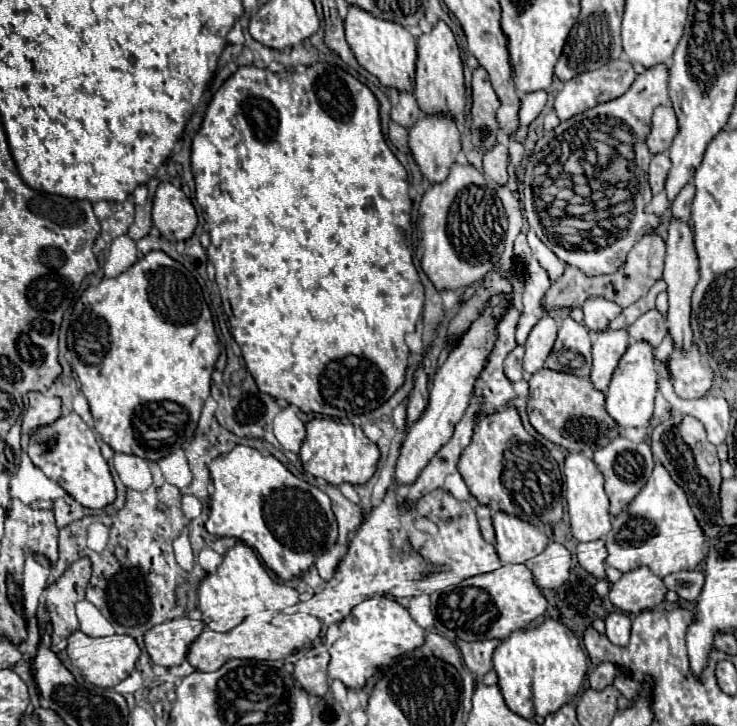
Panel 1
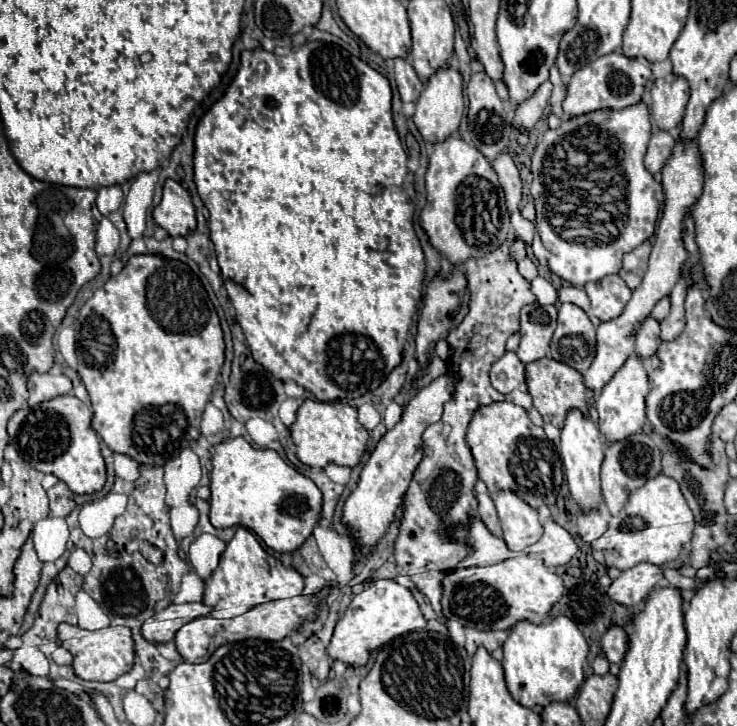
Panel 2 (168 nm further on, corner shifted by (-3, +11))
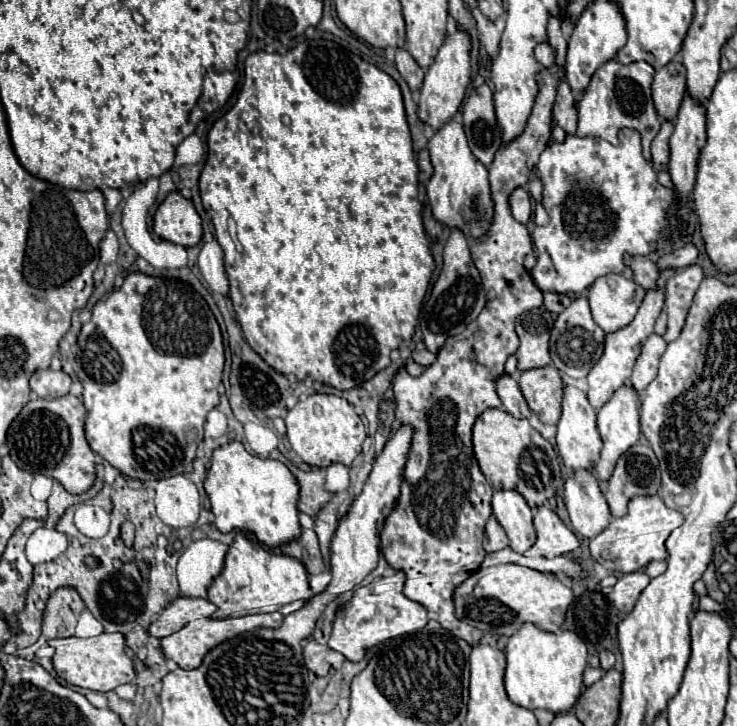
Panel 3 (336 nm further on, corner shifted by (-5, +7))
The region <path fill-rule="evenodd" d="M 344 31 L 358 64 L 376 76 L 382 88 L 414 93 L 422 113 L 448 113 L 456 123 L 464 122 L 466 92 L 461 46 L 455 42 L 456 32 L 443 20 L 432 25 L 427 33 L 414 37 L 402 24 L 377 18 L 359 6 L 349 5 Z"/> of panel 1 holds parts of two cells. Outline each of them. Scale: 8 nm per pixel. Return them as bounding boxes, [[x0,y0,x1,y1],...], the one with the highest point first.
[[344,5,417,93],[414,20,466,123]]

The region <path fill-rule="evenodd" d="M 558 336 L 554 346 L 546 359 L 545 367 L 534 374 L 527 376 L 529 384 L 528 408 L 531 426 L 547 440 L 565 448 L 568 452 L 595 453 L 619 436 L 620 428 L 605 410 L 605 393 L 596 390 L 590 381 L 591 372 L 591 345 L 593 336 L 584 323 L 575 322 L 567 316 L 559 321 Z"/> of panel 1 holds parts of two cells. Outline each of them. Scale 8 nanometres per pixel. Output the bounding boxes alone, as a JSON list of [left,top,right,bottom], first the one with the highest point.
[[546,316,593,379],[527,367,620,454]]

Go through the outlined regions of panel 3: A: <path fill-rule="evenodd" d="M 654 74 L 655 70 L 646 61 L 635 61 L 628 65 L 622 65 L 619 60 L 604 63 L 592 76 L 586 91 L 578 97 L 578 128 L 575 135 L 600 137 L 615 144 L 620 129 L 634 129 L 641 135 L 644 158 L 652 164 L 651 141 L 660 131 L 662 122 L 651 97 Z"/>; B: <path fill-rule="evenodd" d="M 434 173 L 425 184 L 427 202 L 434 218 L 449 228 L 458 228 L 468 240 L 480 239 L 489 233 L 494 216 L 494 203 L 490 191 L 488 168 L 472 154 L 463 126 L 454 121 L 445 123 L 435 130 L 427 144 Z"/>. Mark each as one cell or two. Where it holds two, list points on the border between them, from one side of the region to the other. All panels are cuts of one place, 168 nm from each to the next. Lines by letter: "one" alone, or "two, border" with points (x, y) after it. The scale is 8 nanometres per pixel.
A: one
B: one

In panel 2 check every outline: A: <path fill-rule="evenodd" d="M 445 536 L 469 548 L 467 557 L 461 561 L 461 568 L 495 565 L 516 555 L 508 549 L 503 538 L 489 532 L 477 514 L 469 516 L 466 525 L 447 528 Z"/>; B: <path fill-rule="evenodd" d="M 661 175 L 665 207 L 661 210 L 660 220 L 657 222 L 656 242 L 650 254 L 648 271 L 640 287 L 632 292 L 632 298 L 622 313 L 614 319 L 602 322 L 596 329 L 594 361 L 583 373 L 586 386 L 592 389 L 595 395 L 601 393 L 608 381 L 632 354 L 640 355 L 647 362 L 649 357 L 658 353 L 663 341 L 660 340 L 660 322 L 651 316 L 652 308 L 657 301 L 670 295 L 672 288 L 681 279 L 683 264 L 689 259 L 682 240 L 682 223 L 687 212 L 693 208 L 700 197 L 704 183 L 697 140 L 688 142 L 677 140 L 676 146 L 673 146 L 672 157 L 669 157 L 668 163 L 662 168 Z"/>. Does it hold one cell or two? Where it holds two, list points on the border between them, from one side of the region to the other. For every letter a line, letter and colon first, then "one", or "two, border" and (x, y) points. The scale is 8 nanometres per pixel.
A: one
B: two, border (650, 316), (636, 329), (634, 335), (635, 353)

